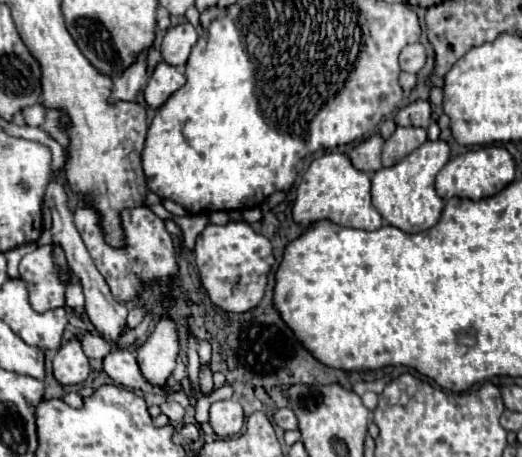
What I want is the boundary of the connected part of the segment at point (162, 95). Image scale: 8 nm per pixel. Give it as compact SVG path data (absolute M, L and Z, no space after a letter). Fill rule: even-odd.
M162 61L156 65L156 69L144 89L144 99L152 109L158 109L184 83L186 83L186 77L176 67Z

